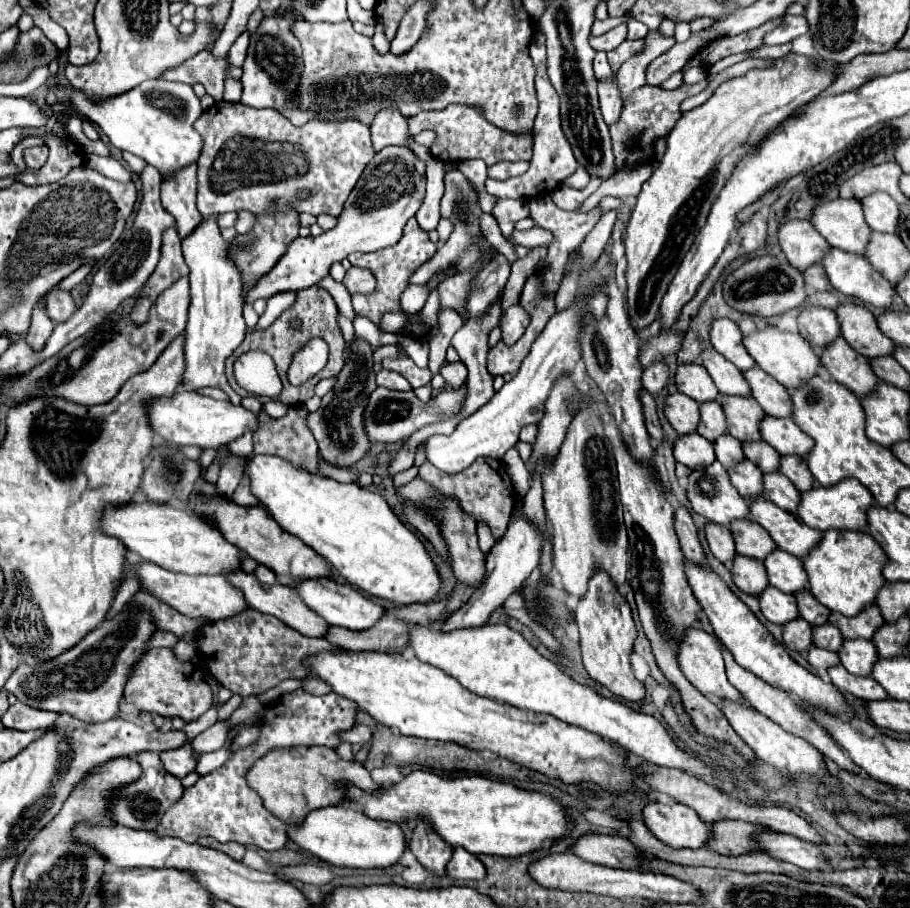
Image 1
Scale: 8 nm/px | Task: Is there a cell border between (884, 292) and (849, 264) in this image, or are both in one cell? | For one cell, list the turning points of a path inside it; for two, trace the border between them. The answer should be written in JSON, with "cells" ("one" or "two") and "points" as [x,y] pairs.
{"cells":"one","points":[[860,287]]}

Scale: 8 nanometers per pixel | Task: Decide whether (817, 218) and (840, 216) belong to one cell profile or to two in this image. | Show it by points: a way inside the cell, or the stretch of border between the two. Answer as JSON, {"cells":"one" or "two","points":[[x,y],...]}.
{"cells":"one","points":[[828,222]]}

